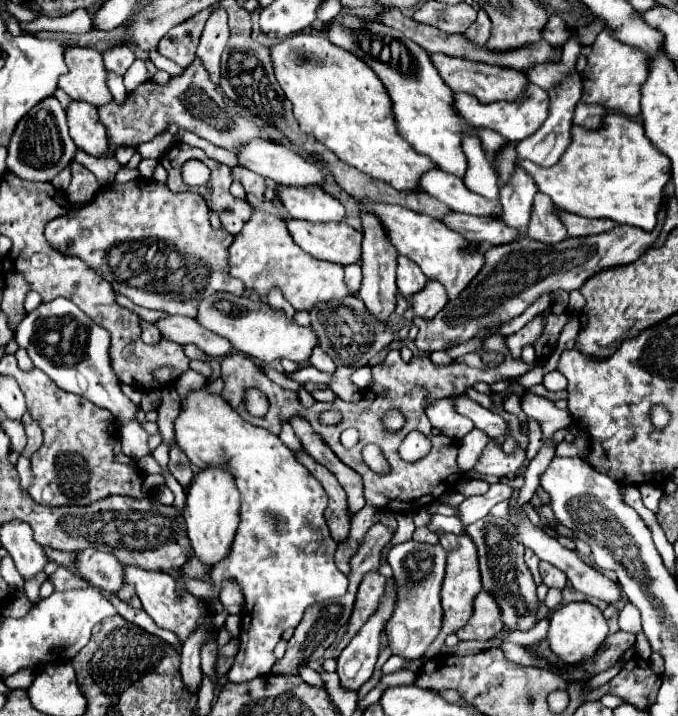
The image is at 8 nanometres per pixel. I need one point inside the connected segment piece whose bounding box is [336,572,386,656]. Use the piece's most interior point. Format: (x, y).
(372, 587)

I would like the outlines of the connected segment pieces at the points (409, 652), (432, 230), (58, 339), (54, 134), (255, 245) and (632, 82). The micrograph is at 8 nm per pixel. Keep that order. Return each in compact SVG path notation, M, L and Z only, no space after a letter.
M414 540L394 544L386 550L386 560L392 566L394 582L396 582L396 608L392 618L386 624L386 634L390 638L392 654L404 658L422 658L432 640L440 634L442 624L442 604L440 604L440 588L444 580L444 564L446 552L440 544L420 544Z
M354 200L354 202L358 208L358 214L370 212L380 220L388 242L398 250L398 254L410 258L412 262L416 262L422 268L422 272L428 278L440 280L440 284L446 286L448 298L456 298L470 284L470 280L480 272L480 268L484 264L482 252L476 252L474 256L462 254L460 248L464 244L468 244L468 240L464 240L458 232L440 224L436 218L430 218L430 216L418 214L418 212L410 212L408 208L394 206L394 204L382 204L382 202L372 202L372 200Z
M56 298L48 304L40 304L34 312L26 314L18 330L14 332L14 340L18 342L18 346L28 350L28 356L32 358L34 366L46 372L48 378L56 382L56 386L60 386L66 392L80 394L90 402L94 402L96 406L102 406L112 412L120 428L122 452L128 458L148 456L150 452L148 432L136 420L138 408L120 390L120 380L114 374L110 366L110 356L108 356L110 334L104 328L94 324L68 298Z
M54 96L44 98L36 104L16 126L14 136L8 144L8 172L30 182L52 182L76 154L76 144L72 142L66 126L66 114Z
M254 210L250 220L240 230L240 234L234 236L234 242L228 248L228 266L230 266L230 276L242 280L248 292L266 298L270 290L280 290L282 296L298 312L300 310L310 312L316 302L340 300L348 294L342 280L344 266L316 260L306 252L302 252L294 244L286 228L286 222L264 210Z
M610 28L602 30L592 44L592 54L588 56L588 66L582 72L582 102L600 104L610 112L620 112L630 118L640 116L640 96L642 84L648 80L652 56L642 48L630 48L614 38Z

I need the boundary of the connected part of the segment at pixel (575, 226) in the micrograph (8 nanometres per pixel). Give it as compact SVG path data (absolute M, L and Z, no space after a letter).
M558 210L558 216L562 224L568 230L568 236L590 236L590 234L600 234L606 230L612 230L614 222L612 220L592 220L584 216L576 216L564 210Z

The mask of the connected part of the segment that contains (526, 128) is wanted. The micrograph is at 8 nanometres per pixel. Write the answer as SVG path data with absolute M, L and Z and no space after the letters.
M528 84L528 92L518 102L494 102L494 104L480 104L474 96L458 92L454 94L456 114L474 128L490 128L494 132L500 132L510 142L520 142L534 134L548 116L548 92L538 88L536 84Z

